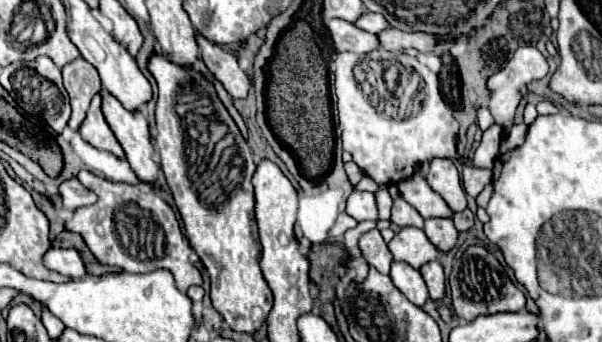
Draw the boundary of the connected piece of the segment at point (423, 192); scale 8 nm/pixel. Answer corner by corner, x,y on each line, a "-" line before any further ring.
413,173
409,179
399,181
397,189
399,189
401,197
421,213
423,219
427,219
427,217
451,217
453,215
453,211
443,201
443,197
439,193
435,193
429,187
429,183
417,173

